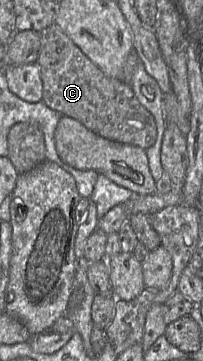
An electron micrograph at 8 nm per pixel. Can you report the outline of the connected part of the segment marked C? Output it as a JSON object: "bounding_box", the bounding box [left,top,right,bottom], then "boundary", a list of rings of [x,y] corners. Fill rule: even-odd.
{"bounding_box":[36,23,155,149],"boundary":[[[53,23],[40,33],[41,47],[36,63],[43,83],[42,101],[49,108],[78,120],[95,134],[111,141],[143,149],[155,143],[155,119],[139,102],[130,83],[102,72],[58,25]]]}

